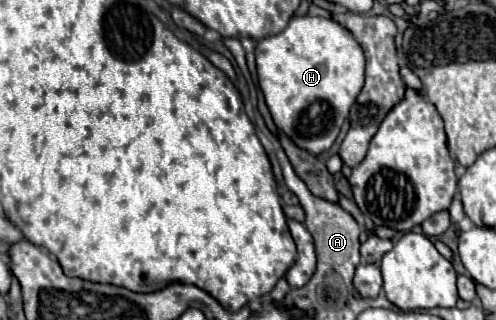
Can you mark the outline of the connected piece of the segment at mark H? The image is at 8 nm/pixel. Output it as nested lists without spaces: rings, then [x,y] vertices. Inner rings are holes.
[[[293,17],[287,29],[257,43],[255,57],[259,87],[277,129],[313,155],[329,151],[365,79],[365,57],[355,37],[325,17]]]

